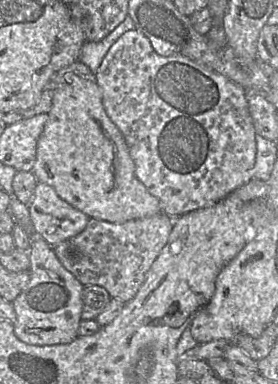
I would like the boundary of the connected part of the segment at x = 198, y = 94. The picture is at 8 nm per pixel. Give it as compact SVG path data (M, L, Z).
M130 30L122 34L109 48L94 80L99 85L103 106L110 118L122 133L127 144L129 154L135 165L135 175L145 186L147 191L157 198L161 212L171 217L179 217L188 212L202 209L220 202L233 194L253 179L253 166L256 157L256 132L249 113L248 102L245 91L225 76L183 56L161 56L152 48L149 40L137 30Z

